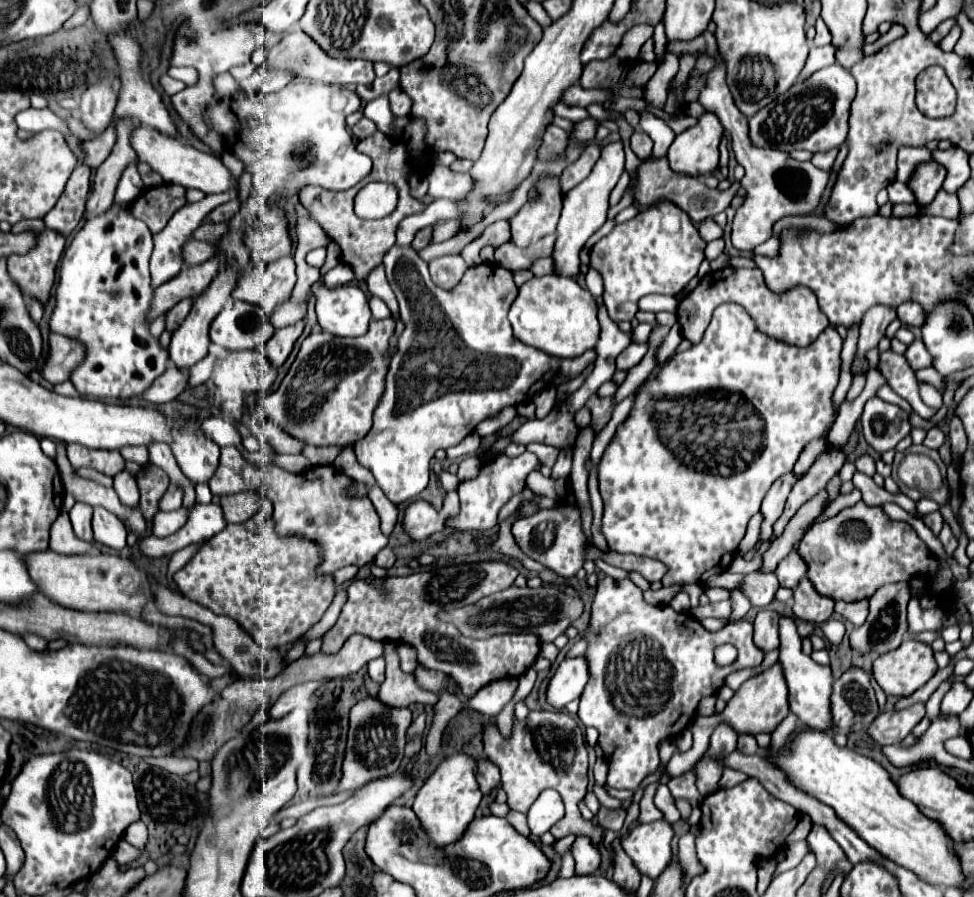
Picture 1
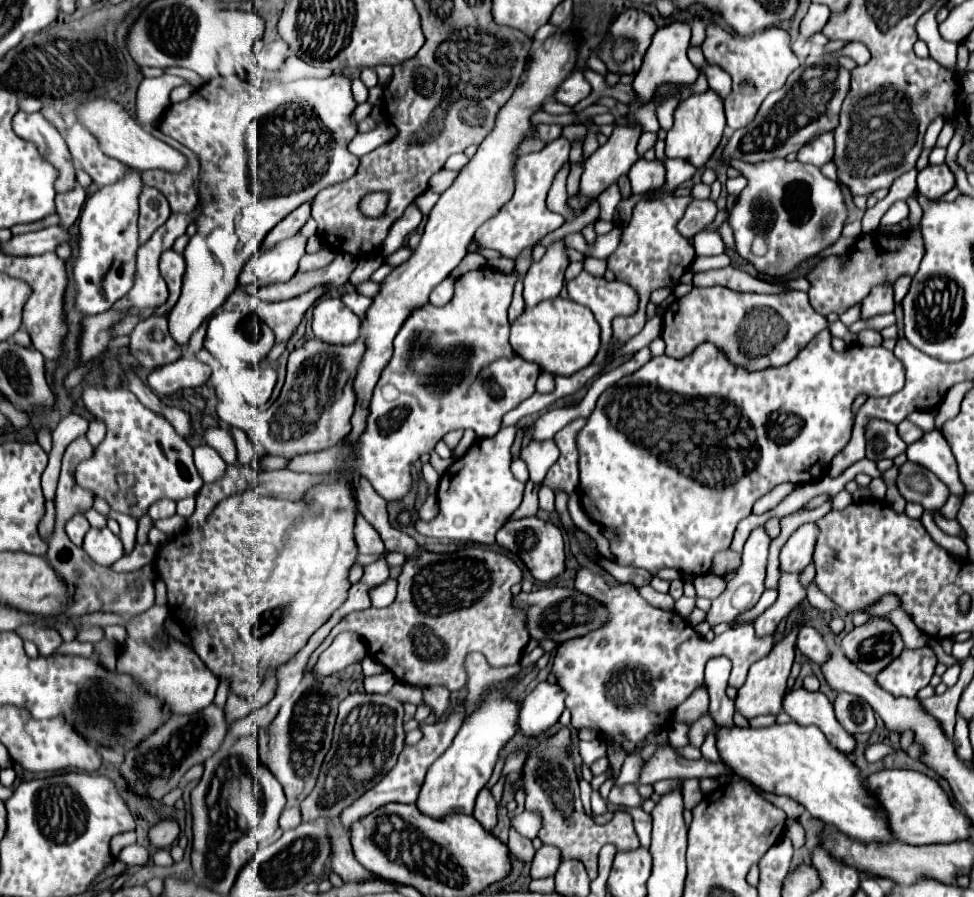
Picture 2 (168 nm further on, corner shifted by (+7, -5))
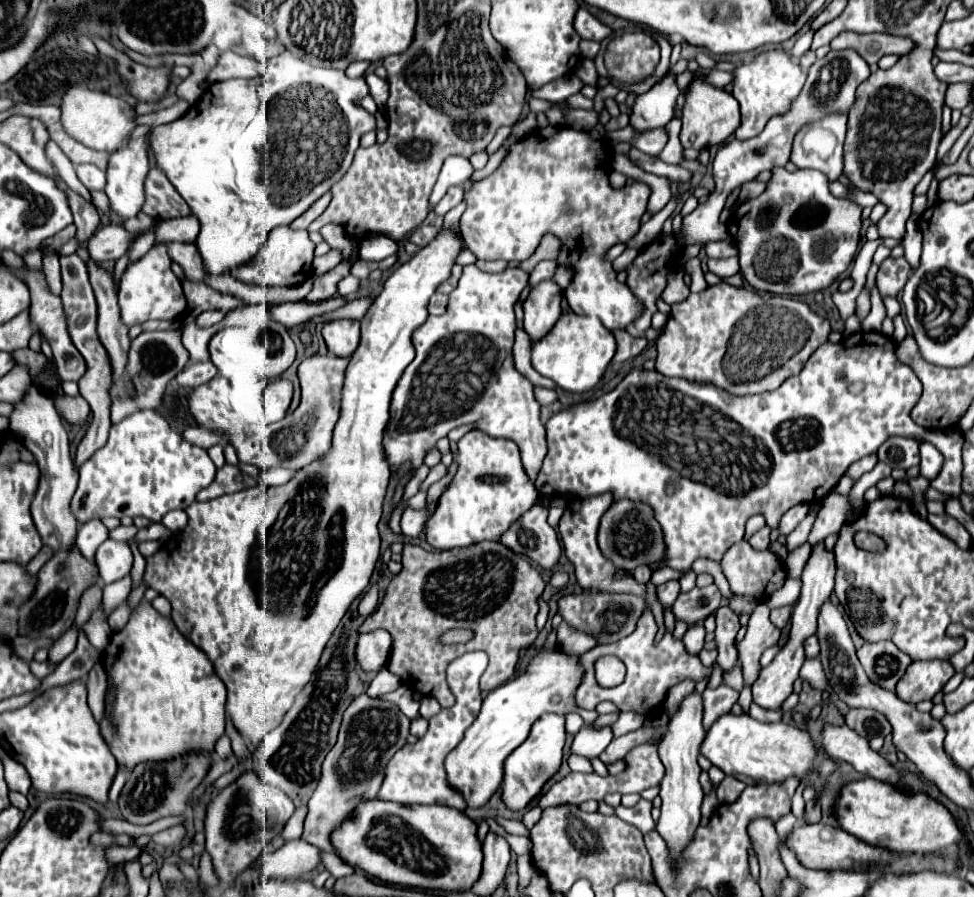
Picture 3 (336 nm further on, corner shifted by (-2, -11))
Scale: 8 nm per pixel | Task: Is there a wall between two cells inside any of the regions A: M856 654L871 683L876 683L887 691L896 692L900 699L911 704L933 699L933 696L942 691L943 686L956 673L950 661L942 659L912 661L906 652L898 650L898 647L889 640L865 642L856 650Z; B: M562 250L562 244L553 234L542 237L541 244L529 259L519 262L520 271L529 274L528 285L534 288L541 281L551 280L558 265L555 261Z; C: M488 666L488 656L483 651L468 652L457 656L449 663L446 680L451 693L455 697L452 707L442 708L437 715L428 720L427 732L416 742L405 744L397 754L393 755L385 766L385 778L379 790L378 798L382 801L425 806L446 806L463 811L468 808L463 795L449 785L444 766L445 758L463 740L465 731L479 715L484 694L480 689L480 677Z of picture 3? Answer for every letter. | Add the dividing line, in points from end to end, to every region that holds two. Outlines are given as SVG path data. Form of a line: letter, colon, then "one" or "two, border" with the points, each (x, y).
A: two, border (912, 662), (906, 667), (904, 673), (897, 681), (896, 691)
B: two, border (554, 261), (552, 259), (543, 259), (529, 273)
C: one

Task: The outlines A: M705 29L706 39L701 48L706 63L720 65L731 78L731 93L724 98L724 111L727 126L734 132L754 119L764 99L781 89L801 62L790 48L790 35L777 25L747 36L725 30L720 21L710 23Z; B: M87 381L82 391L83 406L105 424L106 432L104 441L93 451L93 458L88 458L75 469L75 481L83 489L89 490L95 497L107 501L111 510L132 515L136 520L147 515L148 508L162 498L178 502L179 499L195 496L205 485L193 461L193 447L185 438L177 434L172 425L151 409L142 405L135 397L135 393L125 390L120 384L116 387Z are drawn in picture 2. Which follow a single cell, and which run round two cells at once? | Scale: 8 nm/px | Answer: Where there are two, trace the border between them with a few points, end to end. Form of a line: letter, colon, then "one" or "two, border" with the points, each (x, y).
A: one
B: one

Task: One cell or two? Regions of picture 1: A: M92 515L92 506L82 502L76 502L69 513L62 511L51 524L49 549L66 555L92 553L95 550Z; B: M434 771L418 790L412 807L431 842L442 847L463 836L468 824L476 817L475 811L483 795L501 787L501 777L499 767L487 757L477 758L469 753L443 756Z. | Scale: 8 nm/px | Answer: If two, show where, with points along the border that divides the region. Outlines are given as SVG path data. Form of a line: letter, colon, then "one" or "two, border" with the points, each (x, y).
A: two, border (69, 513), (68, 517), (72, 531), (81, 539), (93, 544)
B: two, border (478, 758), (475, 776), (479, 789), (484, 794)

